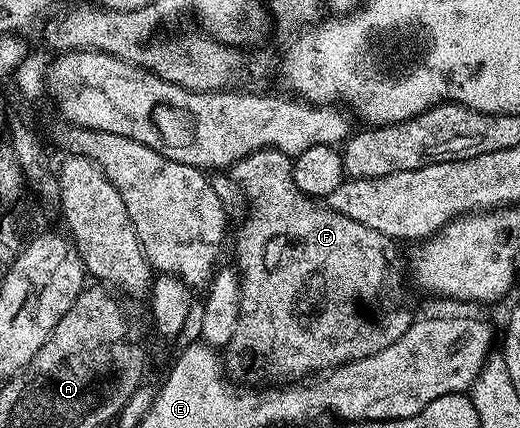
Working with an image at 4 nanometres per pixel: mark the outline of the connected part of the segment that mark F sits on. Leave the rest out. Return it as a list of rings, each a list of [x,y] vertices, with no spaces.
[[[258,149],[229,169],[246,204],[251,204],[235,241],[235,253],[239,256],[239,318],[231,341],[225,346],[226,368],[228,365],[236,378],[256,373],[267,376],[271,383],[306,379],[347,361],[385,351],[389,343],[395,343],[409,331],[413,320],[399,286],[403,277],[395,266],[396,246],[392,238],[306,197],[293,183],[292,164],[292,158],[281,151]]]

